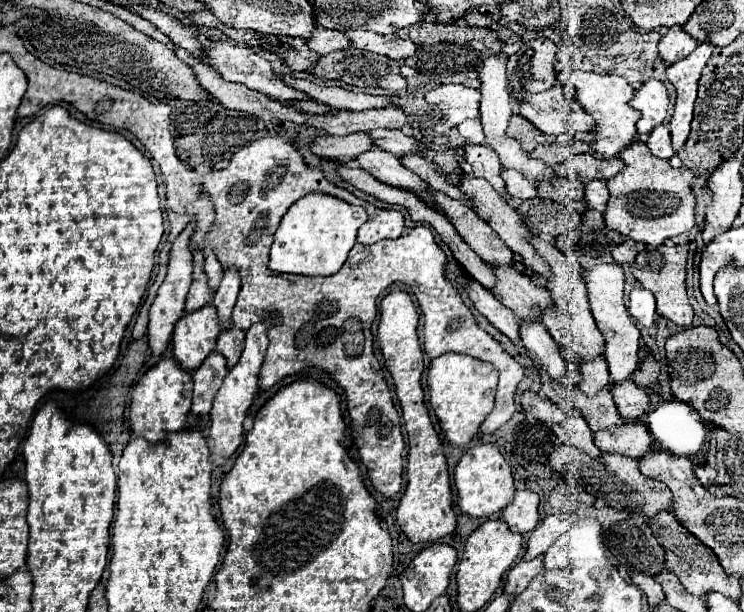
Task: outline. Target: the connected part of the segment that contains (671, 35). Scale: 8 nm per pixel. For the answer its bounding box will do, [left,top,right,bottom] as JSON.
[658,25,698,63]

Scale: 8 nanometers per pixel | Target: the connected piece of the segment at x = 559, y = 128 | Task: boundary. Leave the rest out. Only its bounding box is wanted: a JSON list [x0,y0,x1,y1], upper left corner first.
[518,83,594,135]

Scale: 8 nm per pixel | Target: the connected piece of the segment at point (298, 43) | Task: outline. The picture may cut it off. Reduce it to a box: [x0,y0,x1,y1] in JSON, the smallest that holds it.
[260,35,320,71]

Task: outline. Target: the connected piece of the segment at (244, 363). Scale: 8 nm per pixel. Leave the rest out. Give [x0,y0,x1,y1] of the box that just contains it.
[210,319,272,465]

